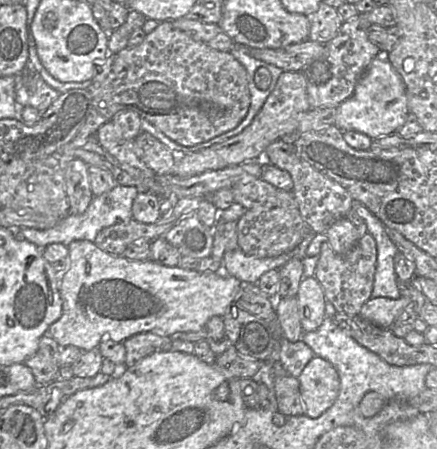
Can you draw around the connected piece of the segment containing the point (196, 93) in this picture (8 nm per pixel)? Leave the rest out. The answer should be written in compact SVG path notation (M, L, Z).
M163 21L150 33L143 42L134 47L126 47L121 51L109 54L98 73L91 79L87 88L91 93L90 111L83 126L76 136L67 144L56 150L54 156L63 169L73 160L73 152L82 147L89 136L96 134L97 129L111 121L120 110L133 110L141 119L154 125L159 131L176 143L190 147L207 142L212 138L230 131L246 116L250 106L248 74L243 65L231 52L215 50L197 42L177 29L172 21Z

